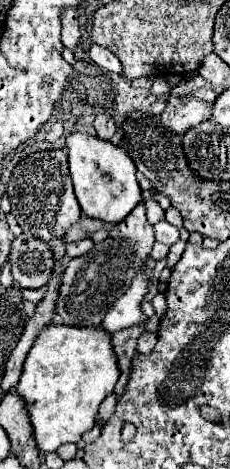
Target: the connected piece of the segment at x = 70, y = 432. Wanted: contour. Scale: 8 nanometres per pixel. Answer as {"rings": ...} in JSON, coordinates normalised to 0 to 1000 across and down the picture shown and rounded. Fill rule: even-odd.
{"rings":[[[204,693],[143,731],[74,838],[117,855],[170,962],[248,962],[274,945],[335,945],[413,906],[439,855],[491,838],[517,808],[517,774],[483,710],[439,697]]]}

